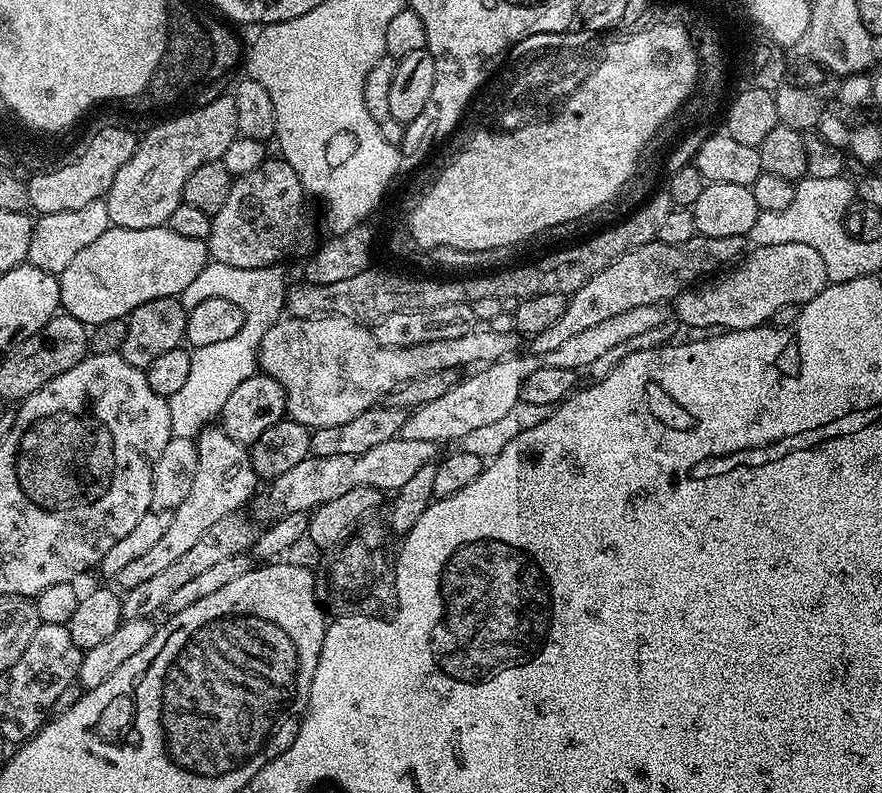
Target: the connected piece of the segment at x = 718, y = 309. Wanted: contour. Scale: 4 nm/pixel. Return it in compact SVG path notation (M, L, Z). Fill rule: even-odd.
M786 242L785 245L753 247L731 270L704 283L697 288L692 286L685 288L674 301L674 307L676 307L674 316L677 316L688 328L708 328L704 330L758 328L768 322L774 312L782 306L790 303L801 306L809 304L822 289L828 287L830 281L826 274L826 263L813 247L804 246L799 242Z

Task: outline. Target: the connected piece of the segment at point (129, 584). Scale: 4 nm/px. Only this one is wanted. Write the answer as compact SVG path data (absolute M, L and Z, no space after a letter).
M209 426L195 439L198 450L198 471L194 474L194 482L190 485L190 494L186 494L186 502L172 509L170 526L162 533L162 539L151 550L144 551L140 557L134 558L114 577L121 589L127 590L154 578L161 570L168 569L173 562L178 562L186 550L191 550L198 543L198 538L214 526L214 522L229 519L256 492L258 478L254 474L254 466L250 462L250 451L245 445L234 442L230 434L226 434L219 426Z

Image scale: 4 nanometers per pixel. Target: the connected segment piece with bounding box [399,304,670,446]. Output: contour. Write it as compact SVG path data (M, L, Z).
M664 304L650 306L636 306L634 310L626 310L623 314L614 314L614 318L606 318L606 322L598 322L598 326L590 326L573 336L562 346L557 346L546 354L532 352L528 356L513 354L503 360L495 360L492 364L485 364L473 376L465 375L460 383L456 384L446 394L434 398L434 402L426 402L426 406L418 406L408 412L406 422L402 426L399 439L410 442L434 442L444 446L451 440L464 440L499 420L504 420L512 412L512 407L520 404L522 382L526 377L534 374L534 370L542 370L542 366L558 366L561 370L576 372L580 368L588 368L595 360L603 358L607 352L652 332L664 324L664 319L670 312Z

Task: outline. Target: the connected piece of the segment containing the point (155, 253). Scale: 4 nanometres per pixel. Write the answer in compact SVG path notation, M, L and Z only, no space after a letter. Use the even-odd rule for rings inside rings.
M165 225L150 227L146 230L126 230L125 228L113 228L109 226L106 230L106 234L101 234L96 241L90 242L90 246L86 246L86 248L70 262L70 265L66 266L66 270L59 273L59 298L61 309L67 315L78 318L84 325L92 328L102 322L125 319L132 311L134 311L134 309L138 306L142 306L142 302L150 302L154 298L166 298L167 296L179 297L180 292L186 290L186 286L190 286L190 282L194 282L194 278L198 278L198 274L208 263L210 263L210 253L205 241L194 238L185 238L182 234L175 233Z

